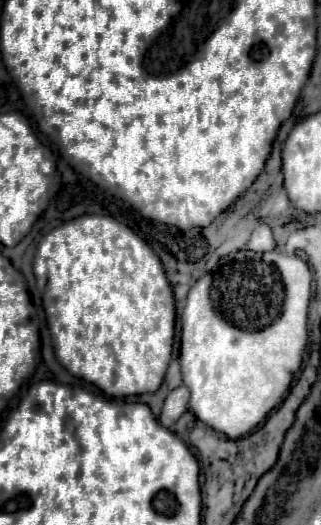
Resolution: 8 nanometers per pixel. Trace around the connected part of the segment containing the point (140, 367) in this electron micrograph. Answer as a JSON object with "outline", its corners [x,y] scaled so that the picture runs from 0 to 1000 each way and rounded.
{"outline":[[[265,408],[159,438],[103,495],[118,545],[140,545],[134,587],[190,697],[340,754],[483,747],[533,686],[545,640],[539,556],[495,488],[470,467],[393,427],[336,408]]]}

